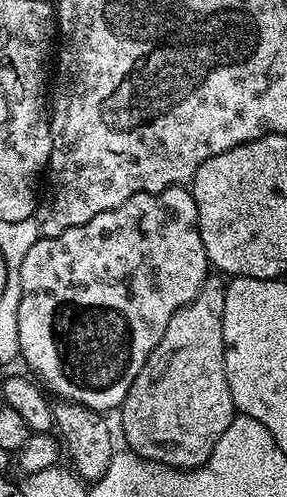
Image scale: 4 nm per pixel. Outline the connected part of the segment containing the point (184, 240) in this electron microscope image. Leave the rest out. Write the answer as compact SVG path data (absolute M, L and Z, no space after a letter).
M184 186L167 188L158 193L139 192L112 212L98 214L98 218L90 218L90 222L82 226L74 226L57 236L43 237L38 242L34 242L34 246L30 246L30 251L20 267L22 302L18 305L18 342L23 363L28 363L37 372L35 375L42 381L43 387L49 393L57 392L61 401L84 404L87 408L93 408L95 412L101 414L107 413L107 408L119 409L134 378L138 378L138 370L142 370L146 358L150 358L154 346L158 346L162 334L166 334L166 326L170 326L170 318L174 318L174 314L183 304L189 304L196 297L209 272L208 255L200 237L196 203L191 191Z

